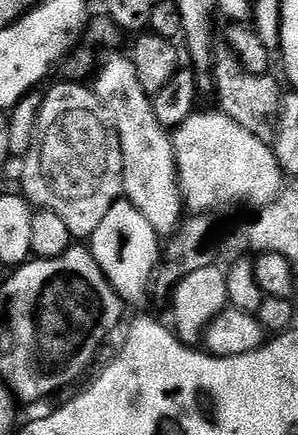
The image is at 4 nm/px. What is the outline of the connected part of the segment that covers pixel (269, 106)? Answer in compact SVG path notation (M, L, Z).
M220 44L212 52L212 69L214 75L214 95L219 113L224 114L238 128L246 128L250 136L261 138L263 142L271 143L276 136L276 125L280 119L280 99L282 89L280 82L268 74L251 74L240 66L238 56L226 44Z

